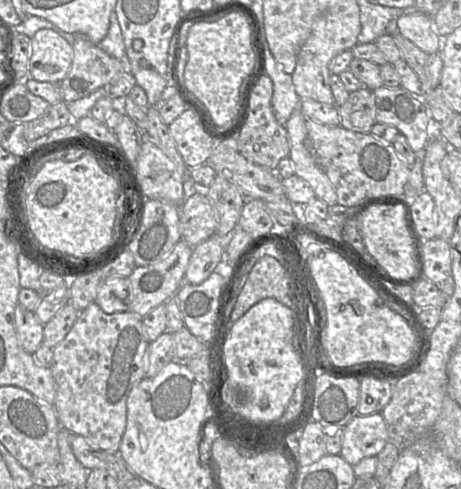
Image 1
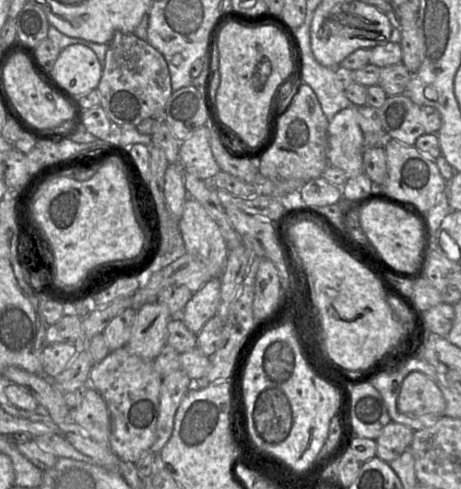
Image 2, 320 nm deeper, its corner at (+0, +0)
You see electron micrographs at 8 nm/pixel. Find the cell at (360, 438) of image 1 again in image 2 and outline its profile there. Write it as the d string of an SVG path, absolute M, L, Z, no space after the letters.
M391 421L376 439L376 456L387 463L397 459L410 447L413 434L414 431L406 425Z

